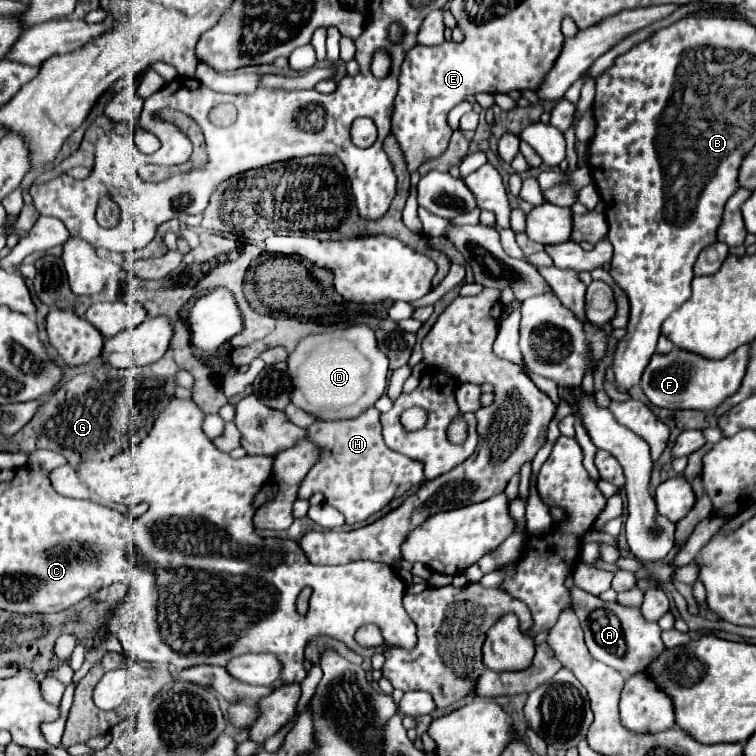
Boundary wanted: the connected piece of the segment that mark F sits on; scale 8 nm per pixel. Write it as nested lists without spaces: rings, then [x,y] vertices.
[[[750,344],[740,346],[732,354],[720,360],[710,360],[700,354],[674,348],[668,354],[654,354],[650,364],[646,366],[640,386],[648,400],[660,408],[676,408],[676,410],[714,410],[718,408],[726,398],[736,394],[736,390],[742,384],[742,378],[746,374]]]

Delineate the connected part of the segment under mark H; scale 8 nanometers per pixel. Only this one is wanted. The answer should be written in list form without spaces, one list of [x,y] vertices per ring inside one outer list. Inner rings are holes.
[[[368,408],[350,420],[316,422],[306,432],[310,442],[320,448],[320,460],[304,478],[298,496],[310,498],[314,492],[322,492],[326,502],[340,510],[350,526],[368,520],[394,498],[424,482],[422,462],[398,454],[384,444],[380,412],[376,408]]]

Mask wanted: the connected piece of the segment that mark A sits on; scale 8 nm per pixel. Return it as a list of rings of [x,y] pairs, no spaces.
[[[572,588],[570,592],[574,600],[574,612],[586,634],[588,650],[592,652],[592,656],[596,656],[596,660],[616,668],[624,676],[630,676],[646,670],[656,660],[656,656],[664,652],[664,644],[660,640],[660,626],[656,622],[644,620],[638,608],[626,608],[618,602],[604,602],[598,596],[592,596],[580,588]]]

